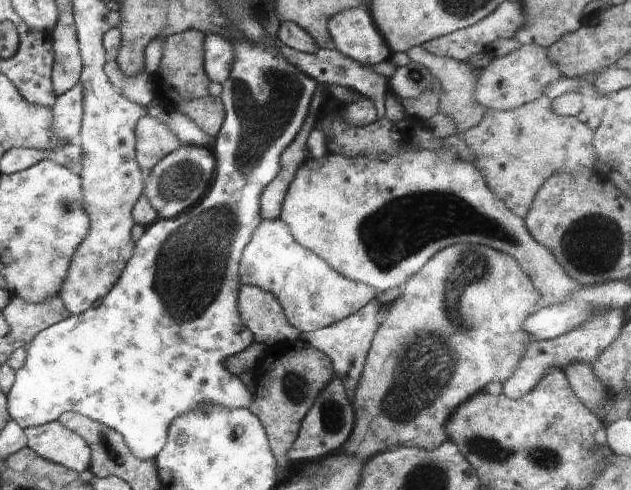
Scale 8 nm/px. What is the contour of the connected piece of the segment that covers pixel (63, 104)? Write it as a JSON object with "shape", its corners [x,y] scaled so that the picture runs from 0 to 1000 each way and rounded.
{"shape":[[[124,169],[108,188],[90,196],[89,208],[82,218],[82,229],[81,263],[86,276],[105,292],[127,294],[132,235],[130,173]]]}

